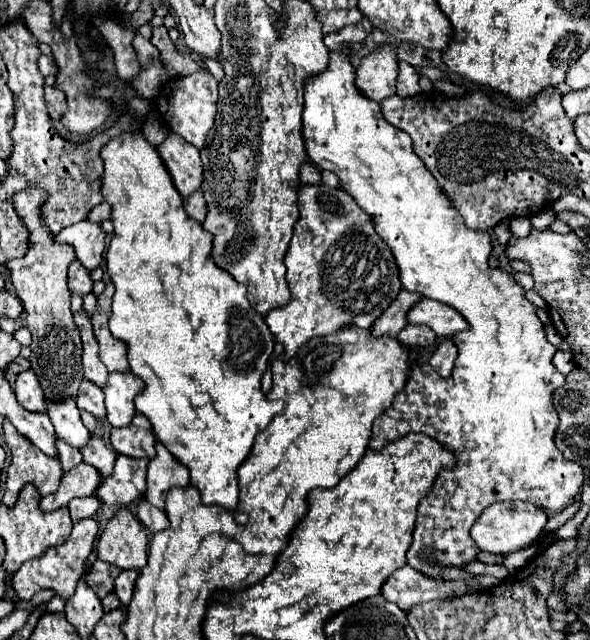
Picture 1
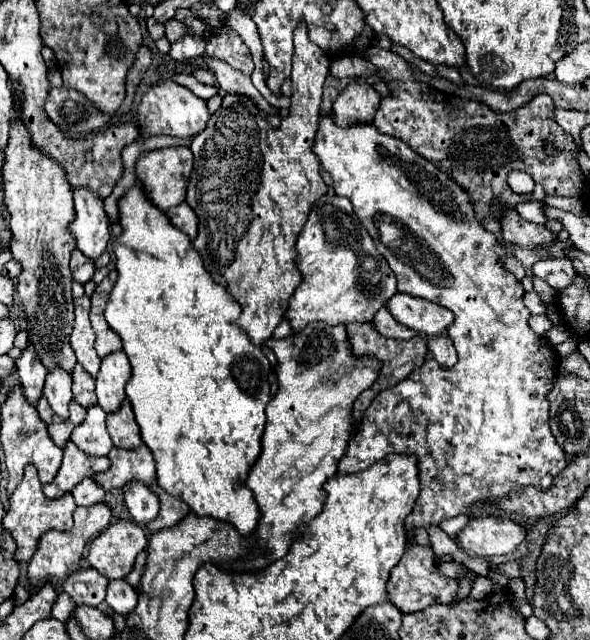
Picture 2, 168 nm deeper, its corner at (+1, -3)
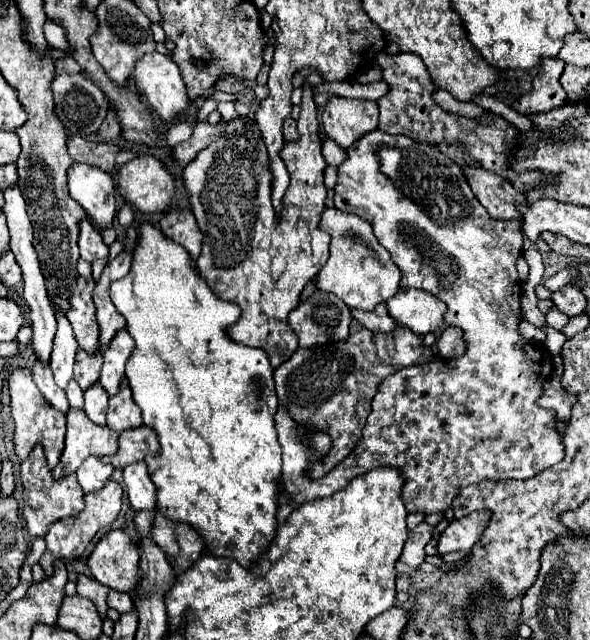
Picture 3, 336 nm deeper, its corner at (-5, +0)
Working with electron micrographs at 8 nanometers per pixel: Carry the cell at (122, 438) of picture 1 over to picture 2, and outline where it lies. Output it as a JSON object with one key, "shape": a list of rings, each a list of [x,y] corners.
{"shape":[[[124,399],[120,409],[106,417],[106,427],[108,427],[110,439],[116,447],[136,449],[138,445],[142,445],[140,429],[138,429],[138,423],[134,419],[134,413],[130,409],[130,401]]]}

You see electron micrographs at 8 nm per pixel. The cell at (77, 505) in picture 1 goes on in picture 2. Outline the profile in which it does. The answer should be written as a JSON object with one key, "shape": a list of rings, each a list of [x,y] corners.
{"shape":[[[90,477],[82,479],[74,489],[72,495],[76,499],[76,505],[80,507],[90,507],[94,503],[102,503],[104,501],[104,489]]]}

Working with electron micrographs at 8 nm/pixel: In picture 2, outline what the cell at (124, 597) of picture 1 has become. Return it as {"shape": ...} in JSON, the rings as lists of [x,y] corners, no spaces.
{"shape":[[[110,581],[108,583],[108,593],[106,593],[106,603],[120,615],[128,617],[136,603],[138,603],[138,595],[134,591],[132,585],[128,585],[128,581]]]}

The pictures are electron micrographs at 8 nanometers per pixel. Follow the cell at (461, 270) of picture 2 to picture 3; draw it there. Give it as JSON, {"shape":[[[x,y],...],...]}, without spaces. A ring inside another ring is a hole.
{"shape":[[[374,130],[372,134],[360,138],[356,146],[346,148],[346,154],[348,158],[338,166],[338,182],[334,186],[336,208],[352,212],[372,224],[378,242],[390,252],[394,264],[402,270],[402,288],[420,288],[446,302],[448,312],[444,314],[444,322],[464,330],[466,354],[458,360],[433,358],[426,364],[402,368],[388,376],[372,400],[372,412],[356,450],[352,450],[352,454],[348,454],[348,458],[344,458],[344,462],[340,462],[340,466],[328,474],[328,478],[320,478],[320,482],[304,478],[302,464],[307,464],[312,450],[319,452],[323,445],[327,445],[327,435],[302,437],[296,430],[296,422],[288,418],[288,410],[280,406],[274,422],[282,448],[284,490],[296,504],[304,504],[346,488],[352,478],[374,468],[394,466],[406,480],[406,510],[434,514],[452,508],[454,498],[464,486],[478,484],[482,480],[524,480],[558,464],[564,458],[564,444],[560,442],[556,414],[536,404],[542,384],[554,370],[550,368],[550,352],[546,346],[526,340],[518,328],[522,322],[522,286],[518,282],[516,260],[522,256],[522,222],[490,218],[490,214],[472,194],[462,168],[434,146],[418,146],[404,136],[402,156],[398,136]],[[390,148],[398,150],[400,158],[394,162],[394,166],[384,170],[382,150]]]}

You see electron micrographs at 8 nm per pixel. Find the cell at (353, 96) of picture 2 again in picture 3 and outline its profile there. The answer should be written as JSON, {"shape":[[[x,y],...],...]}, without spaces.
{"shape":[[[334,96],[324,108],[322,126],[330,140],[348,148],[366,132],[378,128],[378,104],[372,100]]]}

